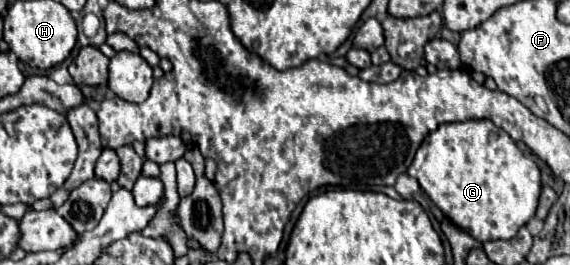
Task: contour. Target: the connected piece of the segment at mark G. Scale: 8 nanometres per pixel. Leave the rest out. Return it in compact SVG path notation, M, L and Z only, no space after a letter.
M489 119L439 125L437 131L423 139L407 173L419 181L421 189L459 229L467 231L481 243L489 239L513 239L517 231L535 215L541 195L541 177L535 161L525 157L515 141Z

